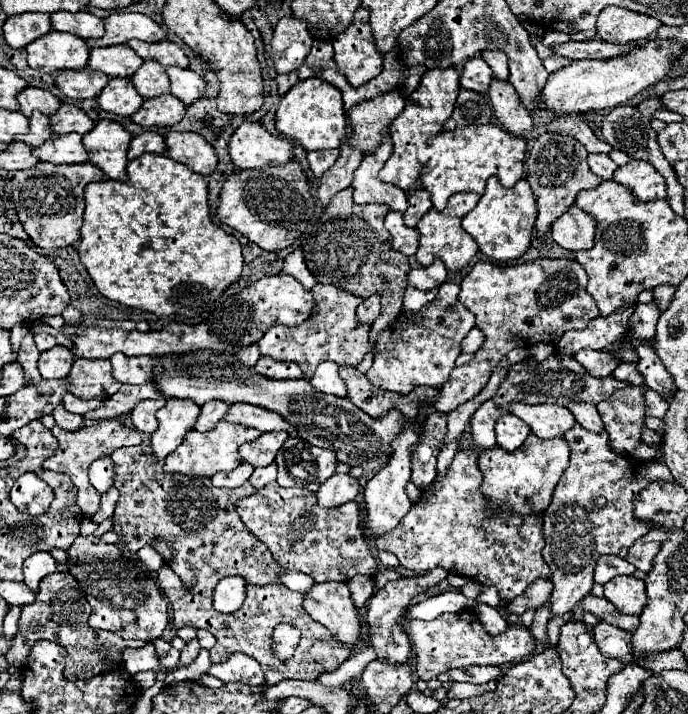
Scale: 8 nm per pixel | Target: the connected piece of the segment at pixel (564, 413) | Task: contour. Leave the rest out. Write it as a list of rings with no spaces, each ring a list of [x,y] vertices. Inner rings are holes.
[[[512,403],[510,413],[526,421],[532,429],[532,433],[540,439],[552,439],[562,437],[574,423],[574,415],[560,405],[524,405],[524,403]]]

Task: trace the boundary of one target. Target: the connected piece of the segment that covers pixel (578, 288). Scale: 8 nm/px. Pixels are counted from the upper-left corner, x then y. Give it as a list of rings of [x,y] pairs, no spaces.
[[[534,259],[518,265],[478,261],[460,283],[458,299],[476,315],[476,327],[486,335],[486,343],[468,365],[454,367],[450,379],[440,387],[434,409],[450,413],[458,405],[478,395],[490,379],[500,359],[516,349],[530,349],[536,343],[554,343],[566,331],[584,329],[600,311],[586,291],[586,271],[576,259]]]

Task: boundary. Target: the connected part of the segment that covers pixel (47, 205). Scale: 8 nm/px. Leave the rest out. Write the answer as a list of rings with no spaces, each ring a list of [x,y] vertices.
[[[38,163],[32,169],[16,171],[12,177],[14,205],[18,219],[30,239],[42,249],[68,247],[80,239],[82,213],[84,213],[84,187],[92,181],[102,181],[104,173],[92,163],[82,165],[52,165]]]

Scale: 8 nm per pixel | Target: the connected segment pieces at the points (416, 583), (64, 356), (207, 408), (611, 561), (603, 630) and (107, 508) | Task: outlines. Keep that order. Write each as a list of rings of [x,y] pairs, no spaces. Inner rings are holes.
[[[432,569],[420,577],[402,577],[402,579],[396,579],[396,581],[388,581],[382,589],[378,589],[370,601],[368,601],[368,609],[366,609],[366,625],[368,625],[368,637],[370,637],[370,643],[372,647],[376,649],[376,655],[386,661],[386,663],[406,663],[410,659],[410,639],[408,635],[404,633],[402,629],[402,623],[404,623],[404,613],[408,611],[408,607],[412,605],[412,599],[418,597],[420,593],[428,591],[430,587],[434,585],[440,585],[440,581],[444,581],[448,577],[448,571],[446,569]]]
[[[56,345],[54,349],[48,349],[40,353],[38,369],[42,379],[64,379],[74,363],[74,353],[68,347]]]
[[[208,401],[202,407],[200,417],[198,417],[198,421],[196,421],[196,425],[192,429],[194,431],[208,431],[208,429],[212,429],[218,421],[222,421],[222,417],[228,411],[228,407],[230,405],[224,403],[224,401]]]
[[[604,555],[598,559],[598,565],[594,569],[594,583],[606,585],[606,581],[610,581],[612,577],[618,575],[632,575],[636,571],[634,565],[630,565],[628,561],[624,561],[622,557],[616,555]]]
[[[600,623],[594,627],[594,639],[598,649],[614,659],[620,659],[622,663],[630,663],[634,661],[634,649],[632,649],[632,641],[630,641],[630,633],[626,633],[624,629],[612,627],[608,623]]]
[[[110,489],[102,495],[102,501],[100,501],[100,509],[94,513],[92,521],[94,523],[102,523],[104,519],[110,519],[114,515],[114,507],[116,507],[116,501],[118,501],[118,489]]]

